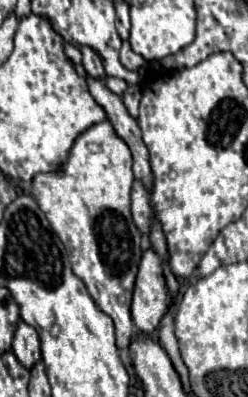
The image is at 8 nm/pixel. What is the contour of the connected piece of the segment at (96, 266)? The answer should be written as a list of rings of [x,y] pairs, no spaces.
[[[110,120],[98,122],[84,130],[72,144],[68,160],[54,172],[40,172],[32,180],[32,196],[36,198],[40,210],[46,214],[52,230],[62,240],[68,256],[72,258],[72,272],[86,284],[96,306],[114,320],[116,346],[128,348],[134,336],[134,322],[130,316],[130,298],[134,290],[134,278],[138,272],[140,250],[140,230],[134,226],[130,216],[130,188],[134,182],[132,174],[132,154],[128,144],[116,134]]]

